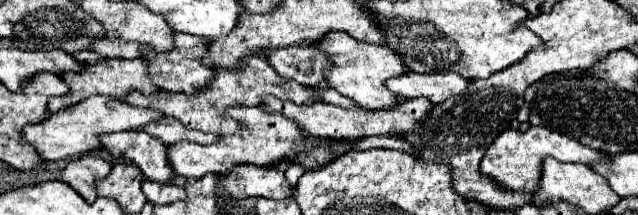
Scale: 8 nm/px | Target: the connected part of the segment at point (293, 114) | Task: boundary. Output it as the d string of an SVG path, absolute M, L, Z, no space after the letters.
M274 96L262 98L262 110L266 114L284 114L286 118L298 122L302 130L310 136L328 136L328 138L362 138L362 136L394 136L394 134L404 134L414 128L418 120L422 120L428 110L432 108L432 102L426 98L414 98L414 100L400 100L396 106L386 108L386 110L366 110L366 108L340 108L334 104L326 104L322 100L312 102L312 104L294 104L294 102L282 102Z

